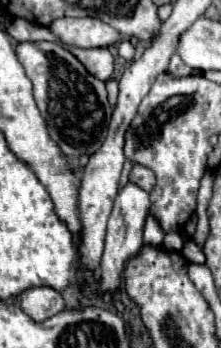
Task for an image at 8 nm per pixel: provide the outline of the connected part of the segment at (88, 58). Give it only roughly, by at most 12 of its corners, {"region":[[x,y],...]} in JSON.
{"region":[[68,47],[100,81],[114,73],[114,55],[108,47]]}

